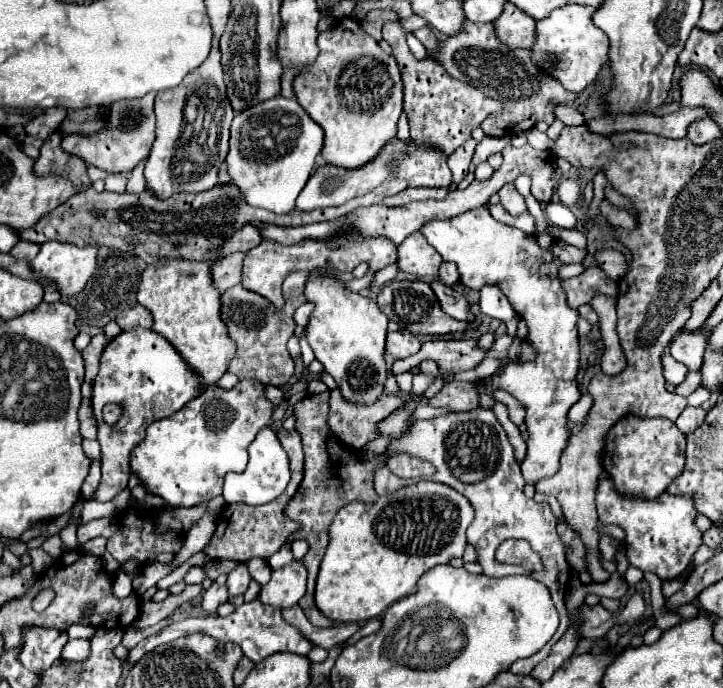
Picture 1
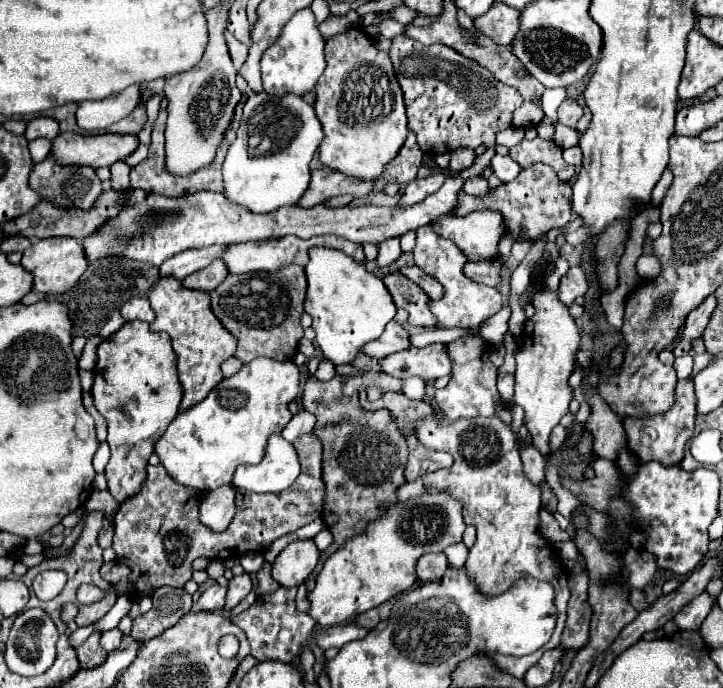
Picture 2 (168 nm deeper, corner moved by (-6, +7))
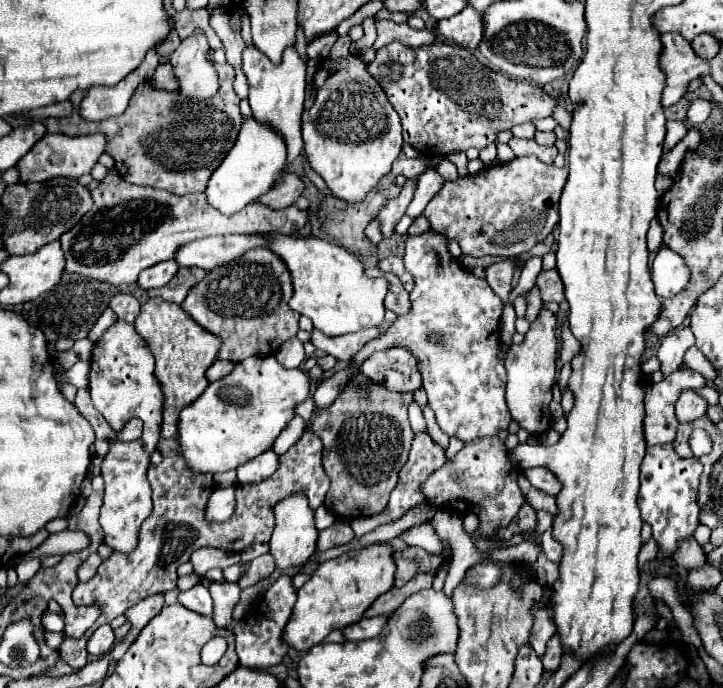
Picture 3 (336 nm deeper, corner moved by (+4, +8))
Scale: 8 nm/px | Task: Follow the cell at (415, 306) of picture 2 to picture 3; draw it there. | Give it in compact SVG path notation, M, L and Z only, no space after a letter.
M366 268L366 276L380 276L380 278L386 278L390 282L390 290L388 290L388 296L384 300L384 306L386 310L392 310L394 314L406 314L410 310L410 300L408 300L408 292L404 290L404 286L400 284L398 276L394 274L384 274L380 272L378 268Z

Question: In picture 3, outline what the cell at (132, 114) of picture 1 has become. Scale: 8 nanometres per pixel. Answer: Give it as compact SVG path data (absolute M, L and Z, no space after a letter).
M44 134L30 152L18 162L20 182L44 182L48 178L80 178L90 174L92 166L98 162L98 156L104 152L106 136L90 134L90 136L66 136L66 134Z

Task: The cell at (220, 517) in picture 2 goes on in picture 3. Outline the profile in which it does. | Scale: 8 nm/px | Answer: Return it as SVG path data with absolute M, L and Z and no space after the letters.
M234 486L230 488L218 488L214 490L214 494L210 496L208 502L208 510L206 510L206 518L210 522L224 522L232 516L234 506L236 506L236 496L234 496Z

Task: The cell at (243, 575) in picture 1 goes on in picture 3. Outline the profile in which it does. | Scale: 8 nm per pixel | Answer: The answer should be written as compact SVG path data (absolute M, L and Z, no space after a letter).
M212 582L210 584L210 594L214 598L214 622L218 628L228 628L232 624L232 612L234 606L240 600L240 586L238 584L220 584Z

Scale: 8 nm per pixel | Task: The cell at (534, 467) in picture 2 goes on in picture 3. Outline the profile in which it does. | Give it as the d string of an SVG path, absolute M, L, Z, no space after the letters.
M524 476L518 478L518 484L520 484L520 490L522 490L524 496L526 496L526 502L528 502L534 510L546 510L546 512L550 512L552 516L554 516L554 512L558 512L554 496L548 496L548 494L544 494L544 492L532 488L532 484L528 484L528 480L526 480Z

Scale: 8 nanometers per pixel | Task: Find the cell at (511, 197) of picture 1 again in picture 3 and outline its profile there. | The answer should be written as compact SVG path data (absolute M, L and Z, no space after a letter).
M536 156L514 158L506 164L486 166L478 174L444 182L442 190L428 202L424 216L432 230L456 240L466 256L518 256L542 242L558 224L558 200L566 178L568 168L544 164Z

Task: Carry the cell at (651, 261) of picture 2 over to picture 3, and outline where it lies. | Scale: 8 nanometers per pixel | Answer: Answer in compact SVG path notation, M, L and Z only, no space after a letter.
M660 248L652 262L652 282L660 298L672 298L680 294L690 280L684 258L670 248Z

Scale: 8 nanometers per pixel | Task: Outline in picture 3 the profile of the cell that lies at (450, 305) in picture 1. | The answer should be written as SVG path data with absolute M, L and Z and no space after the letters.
M398 256L384 258L384 260L378 262L378 268L380 268L382 272L392 272L392 274L396 274L396 276L402 280L406 292L412 292L412 288L414 288L414 280L412 280L412 276L406 272L402 258L398 258Z

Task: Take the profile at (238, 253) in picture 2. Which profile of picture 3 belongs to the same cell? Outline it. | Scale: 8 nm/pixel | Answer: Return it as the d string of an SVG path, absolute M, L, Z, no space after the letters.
M208 236L202 240L192 240L180 246L176 252L176 264L182 268L216 268L242 256L250 248L268 248L268 242L258 236Z

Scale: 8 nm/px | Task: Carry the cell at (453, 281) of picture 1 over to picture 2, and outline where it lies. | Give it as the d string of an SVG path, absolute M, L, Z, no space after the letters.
M500 259L496 261L482 261L482 263L472 263L466 261L464 265L464 275L474 281L474 283L482 283L482 285L496 285L498 283L498 273L500 273Z

